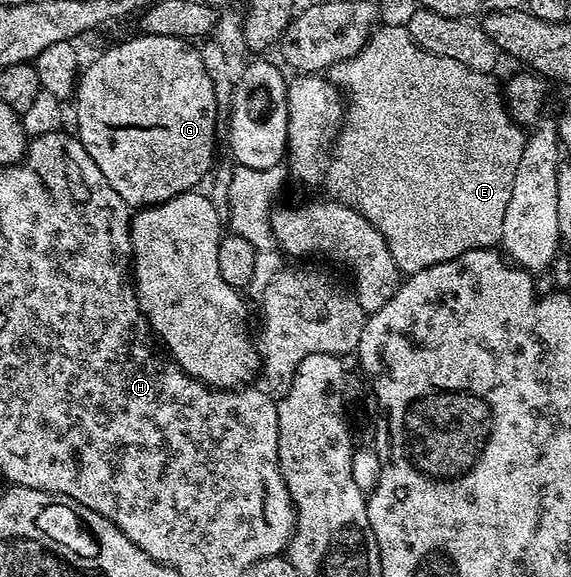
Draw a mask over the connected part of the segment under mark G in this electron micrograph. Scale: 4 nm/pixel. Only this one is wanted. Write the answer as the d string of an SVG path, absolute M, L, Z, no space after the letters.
M142 33L136 34L136 36L136 39L127 39L124 43L119 43L116 47L101 52L88 67L86 64L82 68L77 80L73 104L75 103L75 123L79 126L77 137L81 141L85 153L89 153L89 157L93 157L93 165L97 165L97 169L101 169L105 181L109 181L109 185L113 185L113 189L126 201L128 208L142 209L151 207L154 203L164 203L200 186L198 183L206 177L207 170L211 167L211 158L215 155L215 126L217 126L217 120L215 118L213 81L209 81L209 73L205 73L205 65L201 65L198 50L194 46L191 48L190 45L192 44L182 38Z

